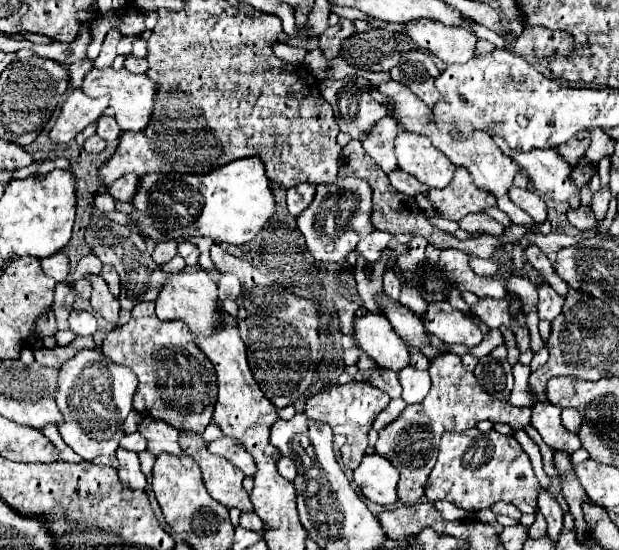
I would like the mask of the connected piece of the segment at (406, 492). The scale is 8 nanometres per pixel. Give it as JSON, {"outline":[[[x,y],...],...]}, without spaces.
{"outline":[[[448,352],[442,358],[432,360],[428,372],[432,376],[432,388],[428,396],[420,404],[406,406],[406,410],[394,422],[390,422],[386,428],[378,432],[380,436],[376,442],[376,454],[388,458],[400,472],[398,498],[402,504],[416,504],[424,496],[424,486],[436,462],[442,432],[464,432],[468,428],[474,428],[480,420],[508,424],[512,426],[512,430],[522,430],[530,424],[530,410],[520,410],[510,402],[500,402],[486,394],[476,382],[474,372],[464,370],[458,354]]]}

